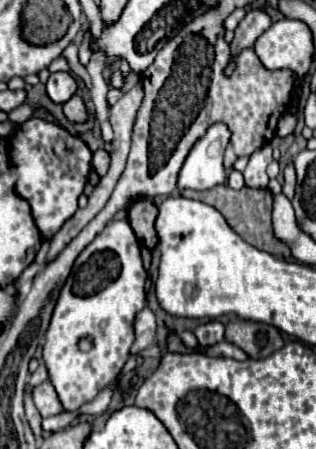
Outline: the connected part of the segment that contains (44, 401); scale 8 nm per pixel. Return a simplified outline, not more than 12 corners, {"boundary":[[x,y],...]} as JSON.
{"boundary":[[50,382],[32,390],[42,418],[62,412]]}

